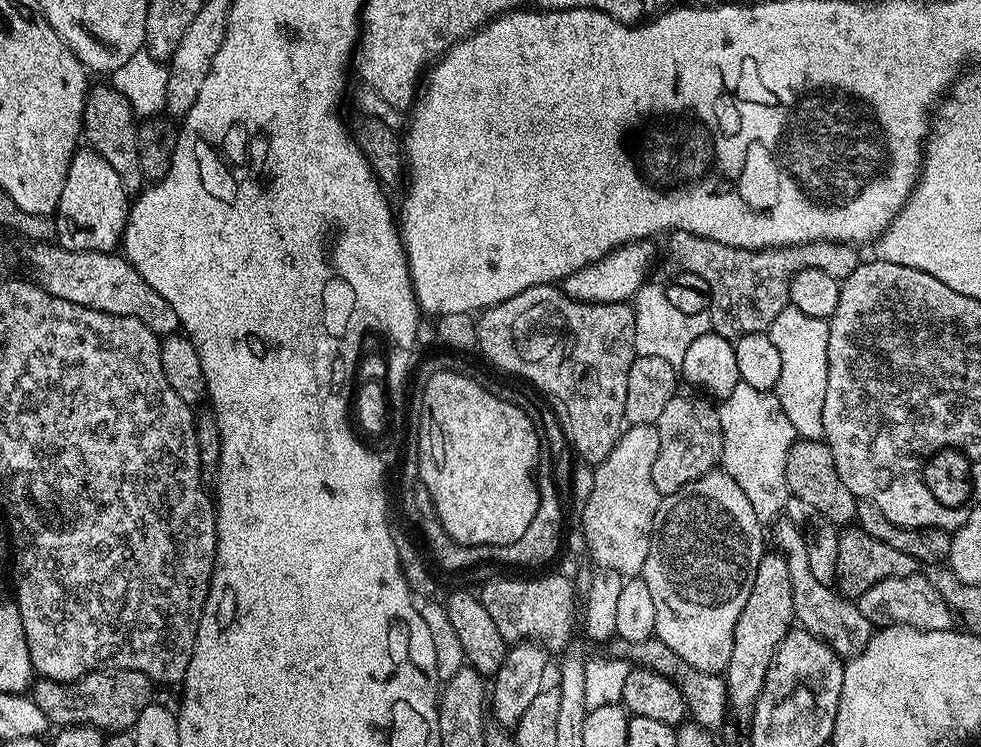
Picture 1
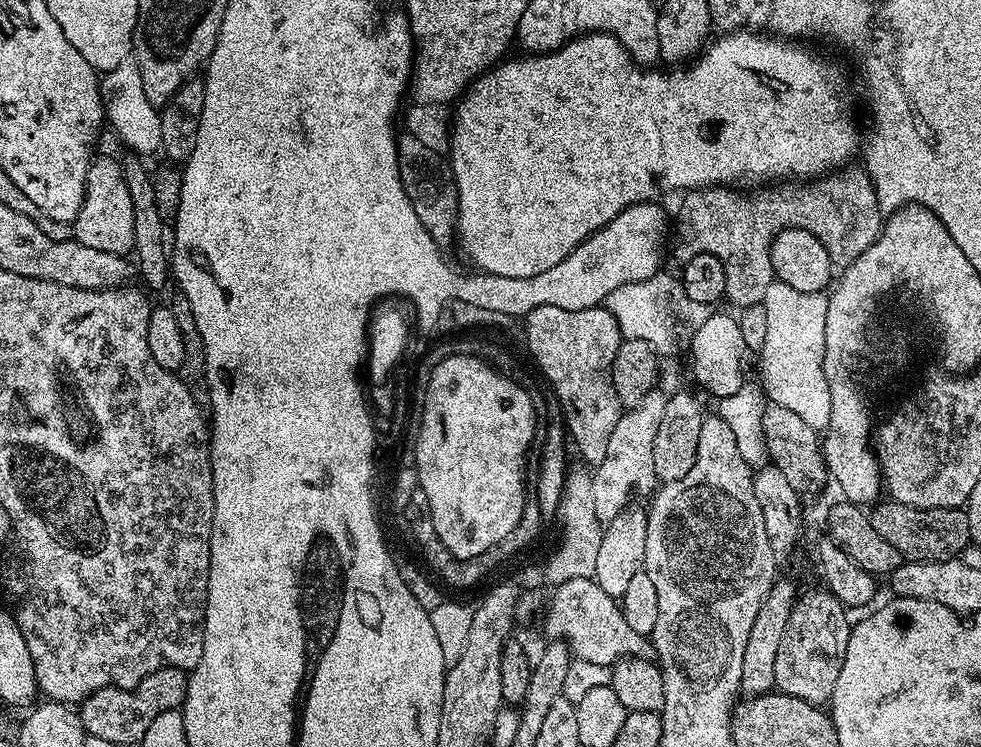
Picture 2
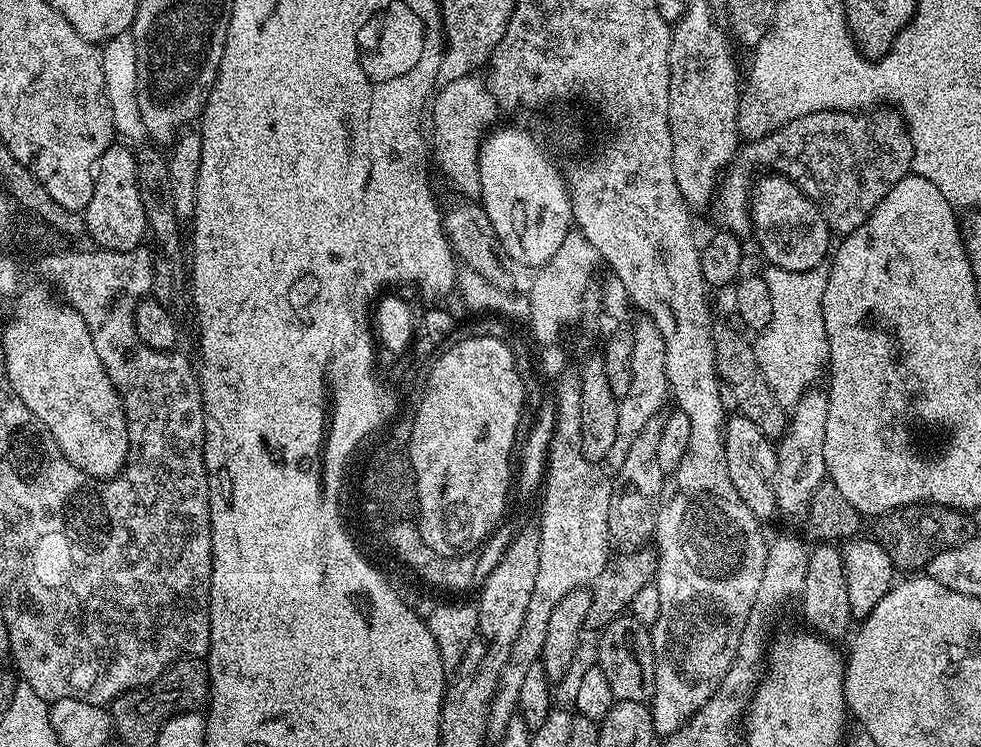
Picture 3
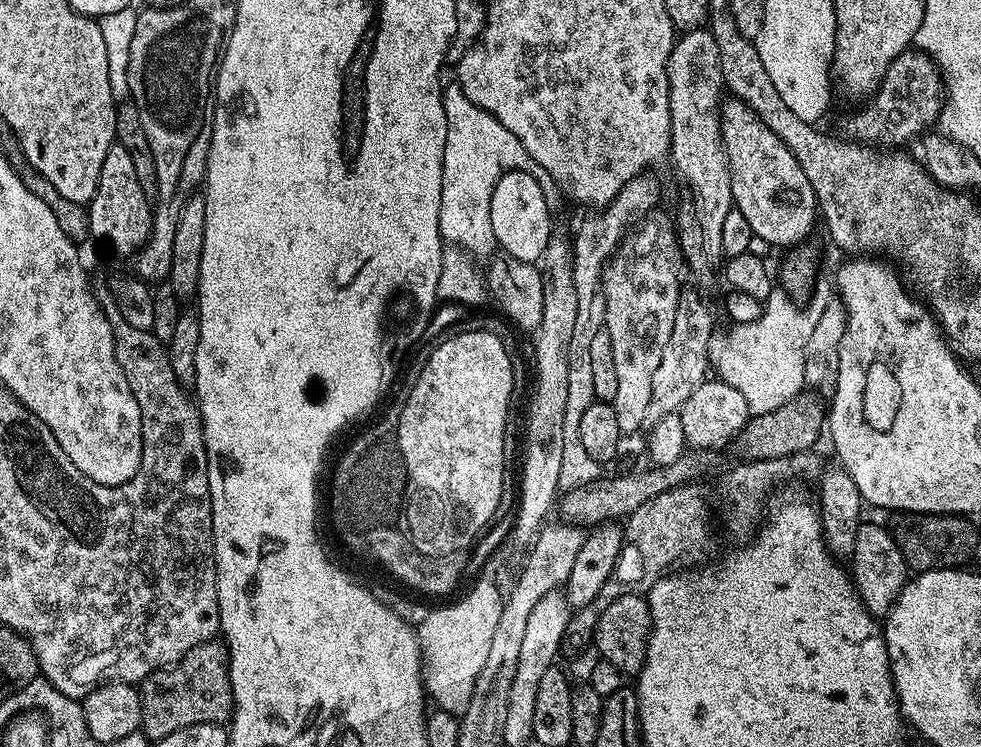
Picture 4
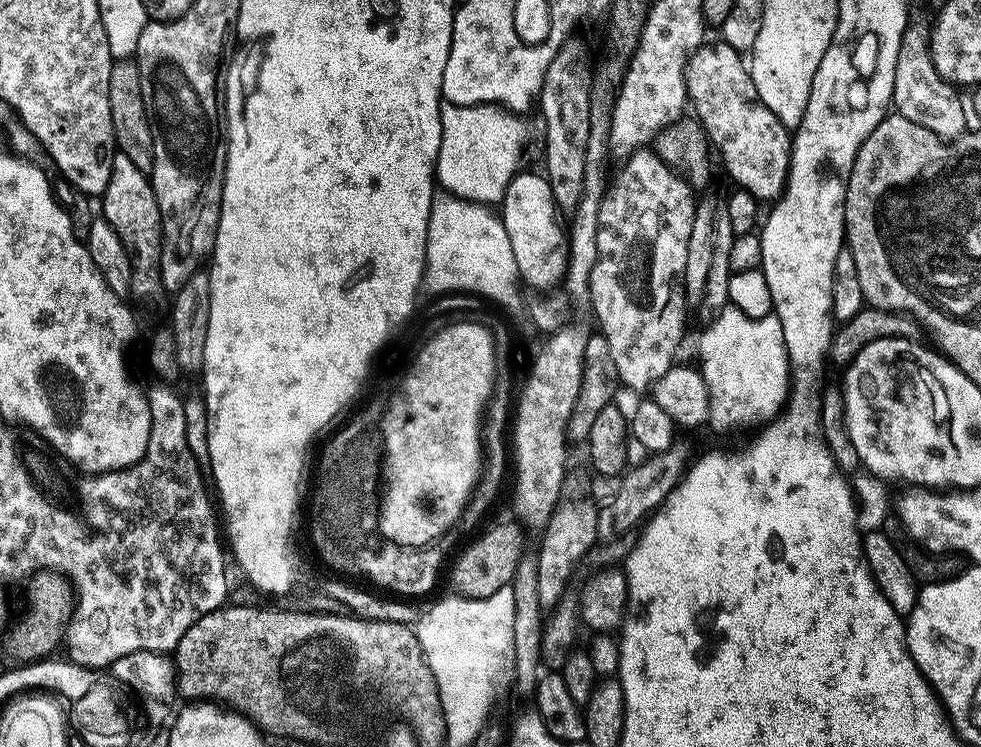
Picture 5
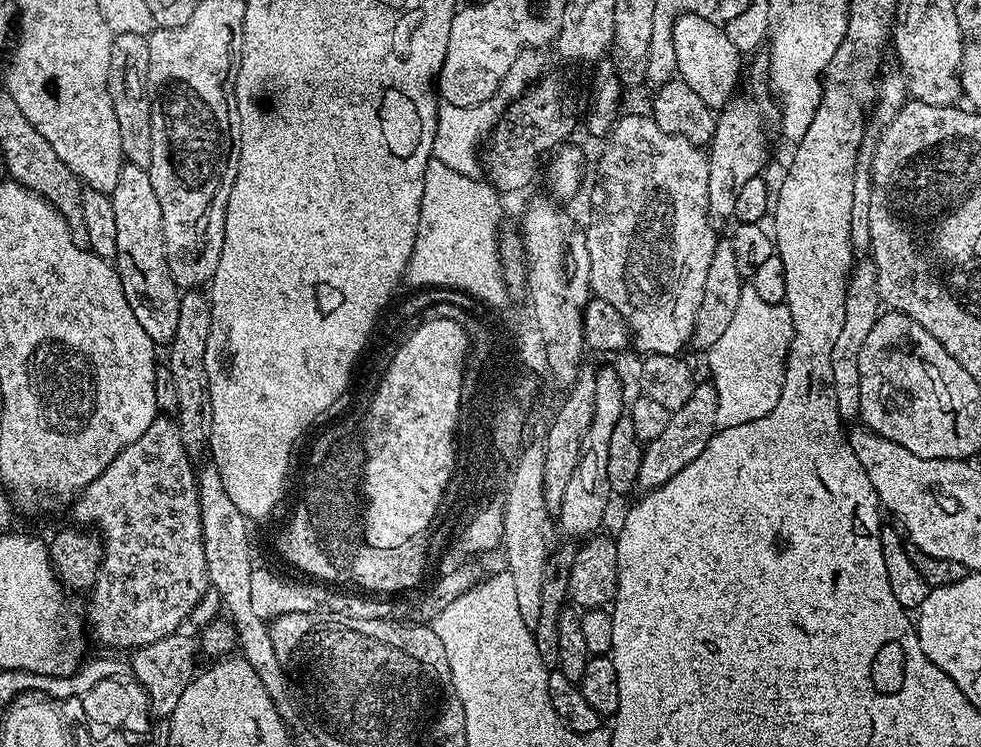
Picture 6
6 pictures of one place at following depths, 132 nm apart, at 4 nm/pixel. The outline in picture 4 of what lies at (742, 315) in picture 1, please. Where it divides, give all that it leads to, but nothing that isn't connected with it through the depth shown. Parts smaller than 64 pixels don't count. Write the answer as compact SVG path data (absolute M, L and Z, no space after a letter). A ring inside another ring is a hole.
M919 50L903 52L886 70L878 90L870 102L848 120L848 132L853 141L868 146L904 146L907 140L919 137L927 124L935 125L942 107L942 77L936 61Z

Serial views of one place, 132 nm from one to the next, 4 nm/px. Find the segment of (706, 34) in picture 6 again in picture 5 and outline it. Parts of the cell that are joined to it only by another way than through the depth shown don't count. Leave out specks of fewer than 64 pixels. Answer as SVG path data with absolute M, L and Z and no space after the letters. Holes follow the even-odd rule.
M708 42L689 55L684 77L691 111L696 111L695 119L704 129L709 145L720 151L720 160L735 187L749 192L758 202L779 200L788 182L792 136L790 129L774 118L770 106L758 98L745 57L726 43Z

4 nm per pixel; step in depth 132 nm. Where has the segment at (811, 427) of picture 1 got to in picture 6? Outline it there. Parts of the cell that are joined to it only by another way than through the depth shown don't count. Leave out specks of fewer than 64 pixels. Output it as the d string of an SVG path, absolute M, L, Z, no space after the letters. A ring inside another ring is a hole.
M753 286L741 287L738 310L730 326L726 326L722 338L718 338L718 342L714 342L714 346L706 352L708 368L712 371L710 382L718 390L717 429L742 426L746 422L754 422L754 418L766 418L766 414L770 414L770 410L778 406L778 398L782 394L784 385L784 363L788 357L788 347L791 341L792 319L788 305L763 301L759 297L758 290Z

